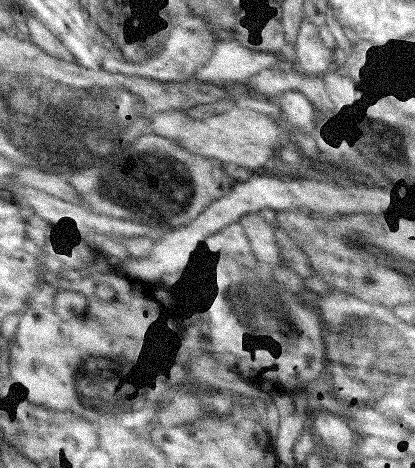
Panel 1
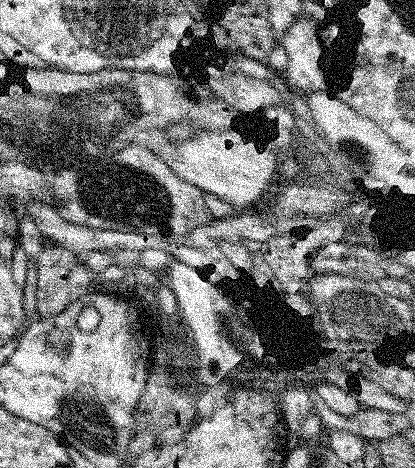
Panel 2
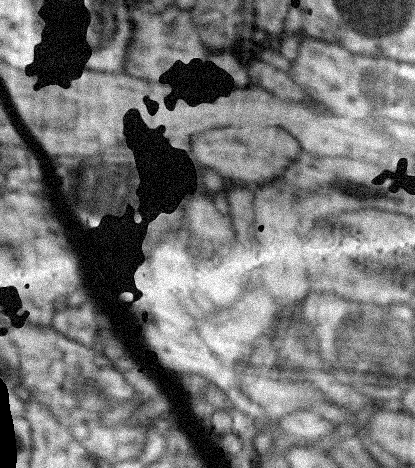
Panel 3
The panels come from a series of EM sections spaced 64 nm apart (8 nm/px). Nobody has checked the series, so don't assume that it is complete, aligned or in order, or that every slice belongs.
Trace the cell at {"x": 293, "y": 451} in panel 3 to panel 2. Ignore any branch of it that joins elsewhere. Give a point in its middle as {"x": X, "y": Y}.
{"x": 347, "y": 447}

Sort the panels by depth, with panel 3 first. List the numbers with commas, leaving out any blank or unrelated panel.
3, 2, 1

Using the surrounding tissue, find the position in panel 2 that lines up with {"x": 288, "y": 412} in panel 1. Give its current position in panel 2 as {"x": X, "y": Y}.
{"x": 296, "y": 390}

